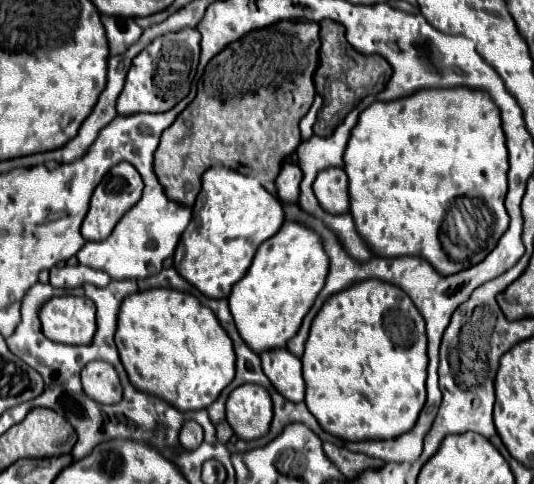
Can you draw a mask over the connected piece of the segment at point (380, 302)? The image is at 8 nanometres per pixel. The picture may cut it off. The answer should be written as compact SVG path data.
M365 279L341 293L333 293L311 323L309 339L305 341L303 377L307 383L305 403L317 417L319 425L345 441L363 439L393 439L407 433L425 405L427 379L427 335L425 321L409 295L397 285Z

